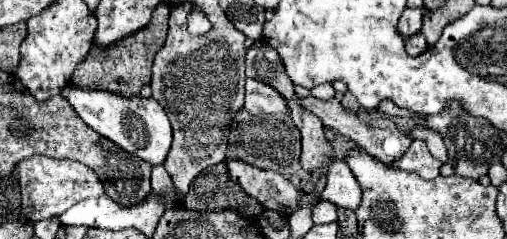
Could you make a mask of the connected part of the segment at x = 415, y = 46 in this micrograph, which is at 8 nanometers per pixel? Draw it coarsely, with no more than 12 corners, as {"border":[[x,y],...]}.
{"border":[[420,32],[406,40],[410,56],[422,54],[428,44]]}

